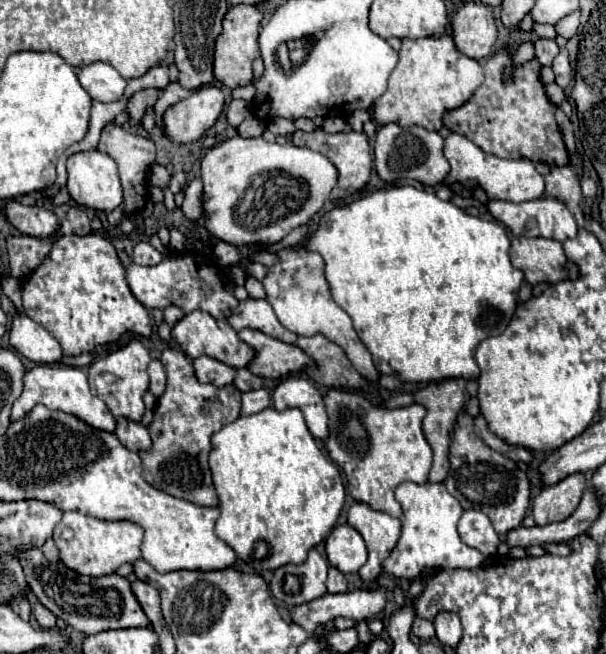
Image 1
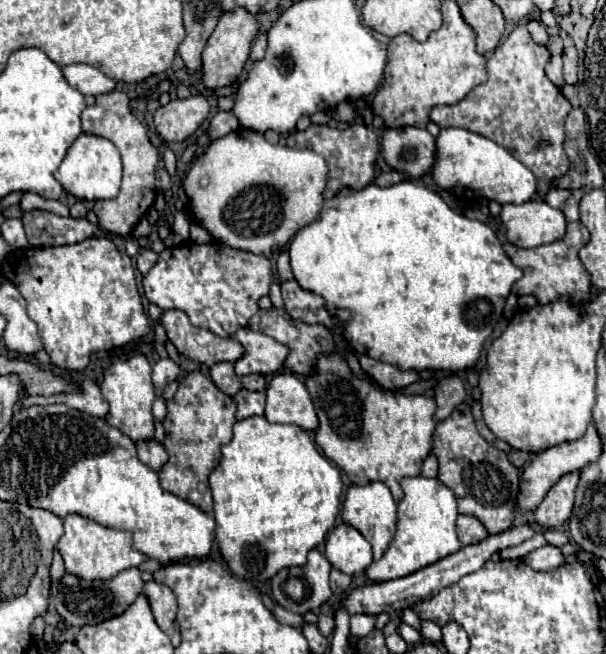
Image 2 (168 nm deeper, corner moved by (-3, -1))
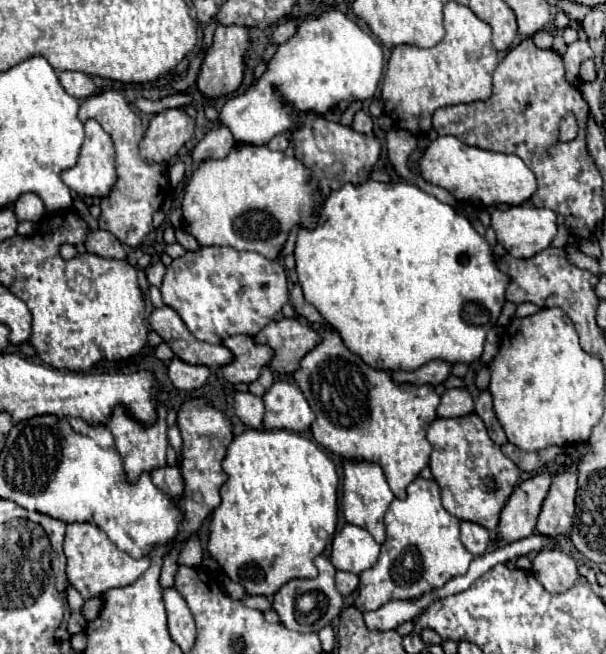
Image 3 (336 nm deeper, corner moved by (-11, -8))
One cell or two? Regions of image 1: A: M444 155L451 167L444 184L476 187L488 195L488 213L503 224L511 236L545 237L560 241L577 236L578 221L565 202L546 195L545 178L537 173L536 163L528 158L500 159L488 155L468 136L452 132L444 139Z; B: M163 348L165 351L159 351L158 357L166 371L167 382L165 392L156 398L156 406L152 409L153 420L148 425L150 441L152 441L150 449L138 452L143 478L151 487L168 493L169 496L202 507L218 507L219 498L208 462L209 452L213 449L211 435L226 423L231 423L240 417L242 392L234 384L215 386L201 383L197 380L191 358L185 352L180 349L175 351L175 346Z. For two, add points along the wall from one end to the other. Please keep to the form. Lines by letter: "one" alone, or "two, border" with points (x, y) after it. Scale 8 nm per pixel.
A: two, border (545, 195), (520, 202), (500, 198), (489, 200)
B: one

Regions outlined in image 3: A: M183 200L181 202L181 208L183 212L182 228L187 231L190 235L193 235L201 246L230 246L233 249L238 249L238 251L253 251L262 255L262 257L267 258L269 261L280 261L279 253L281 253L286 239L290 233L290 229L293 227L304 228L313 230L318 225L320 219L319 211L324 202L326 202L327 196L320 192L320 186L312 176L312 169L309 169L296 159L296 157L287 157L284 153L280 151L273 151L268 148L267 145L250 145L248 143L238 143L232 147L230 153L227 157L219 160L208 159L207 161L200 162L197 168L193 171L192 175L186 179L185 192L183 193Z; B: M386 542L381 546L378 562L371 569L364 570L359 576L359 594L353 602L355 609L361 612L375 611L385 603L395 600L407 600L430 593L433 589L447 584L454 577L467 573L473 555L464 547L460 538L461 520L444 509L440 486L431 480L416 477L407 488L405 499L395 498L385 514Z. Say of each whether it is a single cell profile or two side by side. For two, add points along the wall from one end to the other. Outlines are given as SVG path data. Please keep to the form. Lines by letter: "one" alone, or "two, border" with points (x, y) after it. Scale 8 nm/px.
A: one
B: one

